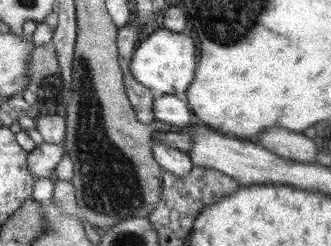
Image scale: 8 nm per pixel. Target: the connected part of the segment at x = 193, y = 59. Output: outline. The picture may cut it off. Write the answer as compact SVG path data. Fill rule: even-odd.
M159 27L152 35L149 35L145 41L141 41L141 45L139 45L135 53L133 53L129 68L131 68L131 76L133 76L137 82L148 87L153 92L153 96L161 96L164 94L179 95L179 97L183 99L183 97L185 97L185 91L188 90L188 87L196 77L196 67L198 65L199 49L197 40L192 33L177 33Z

